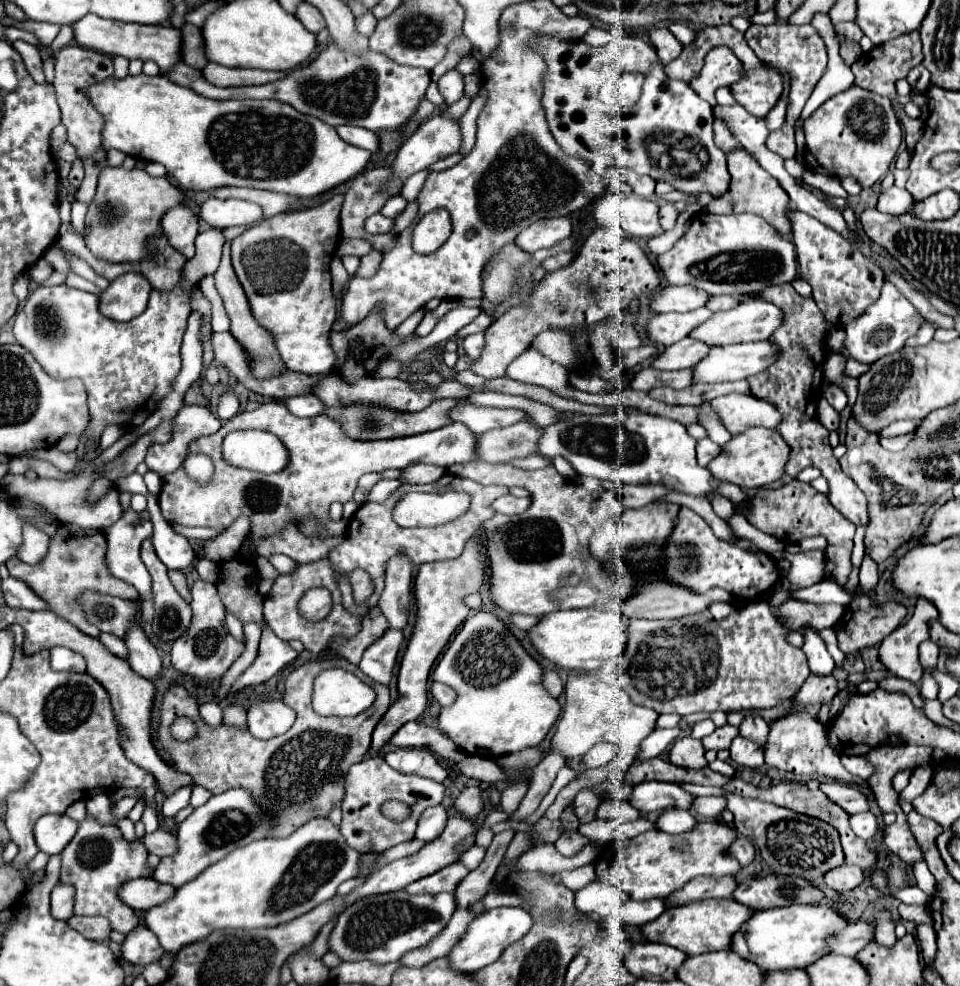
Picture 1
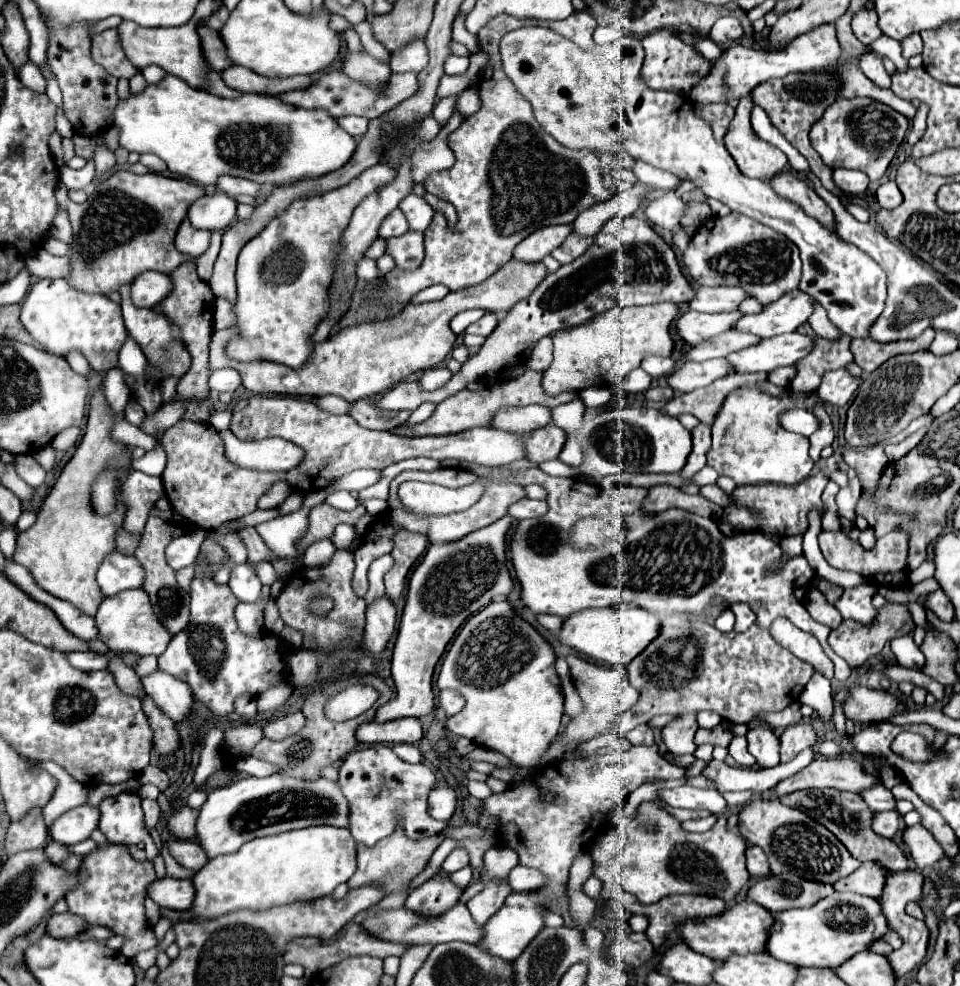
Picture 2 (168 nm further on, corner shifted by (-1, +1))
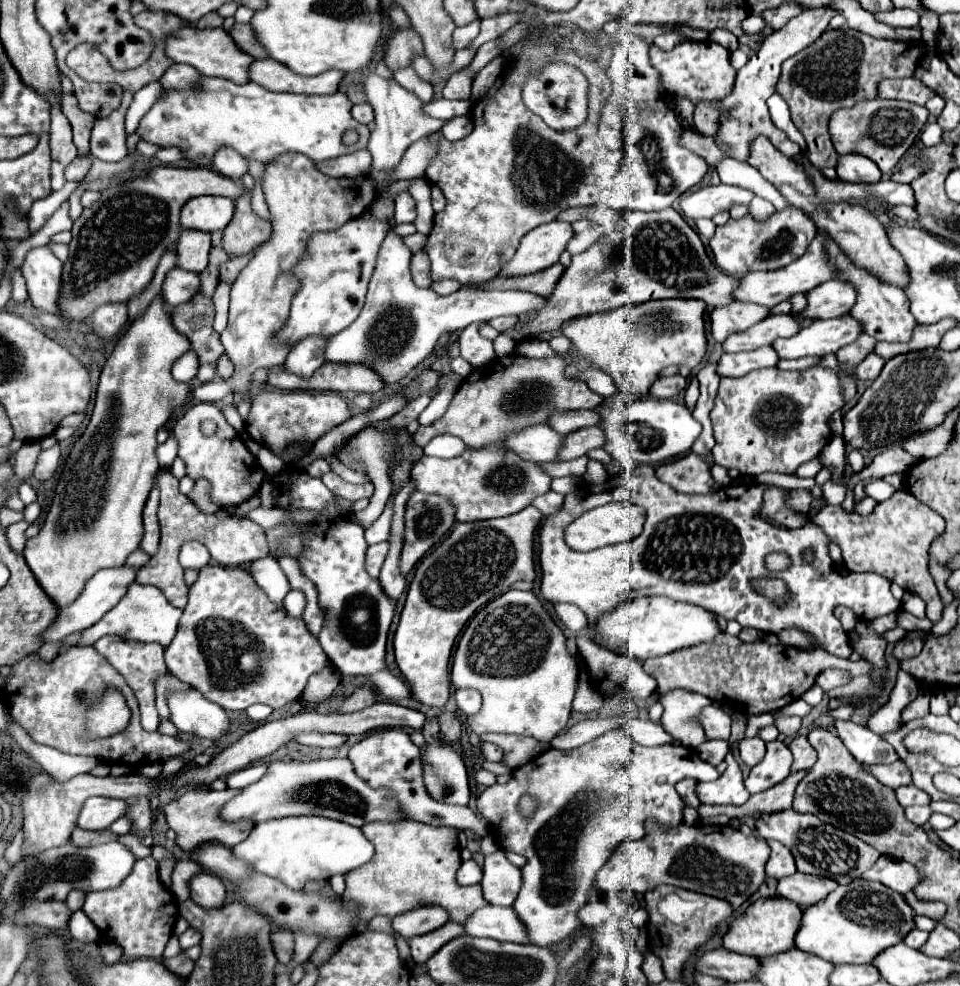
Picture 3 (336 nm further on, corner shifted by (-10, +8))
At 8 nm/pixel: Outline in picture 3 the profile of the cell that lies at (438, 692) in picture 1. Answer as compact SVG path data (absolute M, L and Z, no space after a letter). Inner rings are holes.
M457 689L455 691L455 701L457 701L457 707L465 715L477 713L481 709L481 697L479 697L479 693L475 689Z

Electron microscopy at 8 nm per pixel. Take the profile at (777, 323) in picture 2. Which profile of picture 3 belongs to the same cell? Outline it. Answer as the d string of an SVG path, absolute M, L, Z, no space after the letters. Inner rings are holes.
M825 281L817 285L807 295L807 307L803 313L791 313L801 321L843 317L855 305L855 289L843 281Z

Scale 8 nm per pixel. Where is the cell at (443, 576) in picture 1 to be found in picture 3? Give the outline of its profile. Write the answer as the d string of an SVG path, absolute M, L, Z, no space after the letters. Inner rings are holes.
M529 505L501 519L457 523L449 537L419 563L395 633L395 659L415 701L445 707L449 699L449 657L457 635L479 607L503 595L517 581L535 579L533 537L541 517L539 509Z

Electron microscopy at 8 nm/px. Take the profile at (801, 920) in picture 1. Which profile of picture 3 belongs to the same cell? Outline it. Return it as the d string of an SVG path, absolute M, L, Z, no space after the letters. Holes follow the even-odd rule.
M855 879L847 885L839 885L833 893L829 893L817 905L803 907L801 927L799 927L799 933L795 935L795 947L801 949L801 951L807 951L807 953L813 953L821 959L823 957L837 957L837 959L831 961L833 965L839 965L839 963L871 963L871 959L879 951L903 941L903 937L911 929L913 929L913 911L905 903L903 895L895 893L893 889L887 889L885 885L881 885L877 881Z

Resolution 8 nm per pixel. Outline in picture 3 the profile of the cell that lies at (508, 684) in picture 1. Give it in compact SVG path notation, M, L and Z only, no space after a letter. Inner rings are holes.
M509 589L473 615L451 667L455 687L477 689L483 697L481 711L467 717L471 731L523 735L539 743L551 743L565 729L577 677L579 667L567 653L563 631L531 591L517 589Z

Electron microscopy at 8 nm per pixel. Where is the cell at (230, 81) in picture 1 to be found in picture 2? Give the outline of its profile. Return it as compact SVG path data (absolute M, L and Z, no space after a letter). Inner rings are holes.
M230 66L224 70L222 80L228 84L228 88L234 88L242 94L254 92L254 94L270 94L278 96L282 92L292 92L292 90L302 90L312 84L310 76L290 76L290 78L266 78L258 76L256 72L244 68L244 66Z

